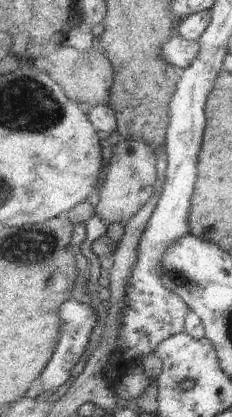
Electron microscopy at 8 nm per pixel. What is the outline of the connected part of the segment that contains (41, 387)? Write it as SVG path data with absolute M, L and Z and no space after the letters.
M75 297L62 304L60 308L62 335L58 347L55 349L54 358L50 360L49 364L46 364L46 370L42 372L42 375L35 382L33 394L59 391L63 384L69 382L73 368L81 362L83 352L87 350L89 336L91 336L91 332L95 328L95 322L97 322L96 312L93 310L94 308L91 308L87 303L82 303Z

